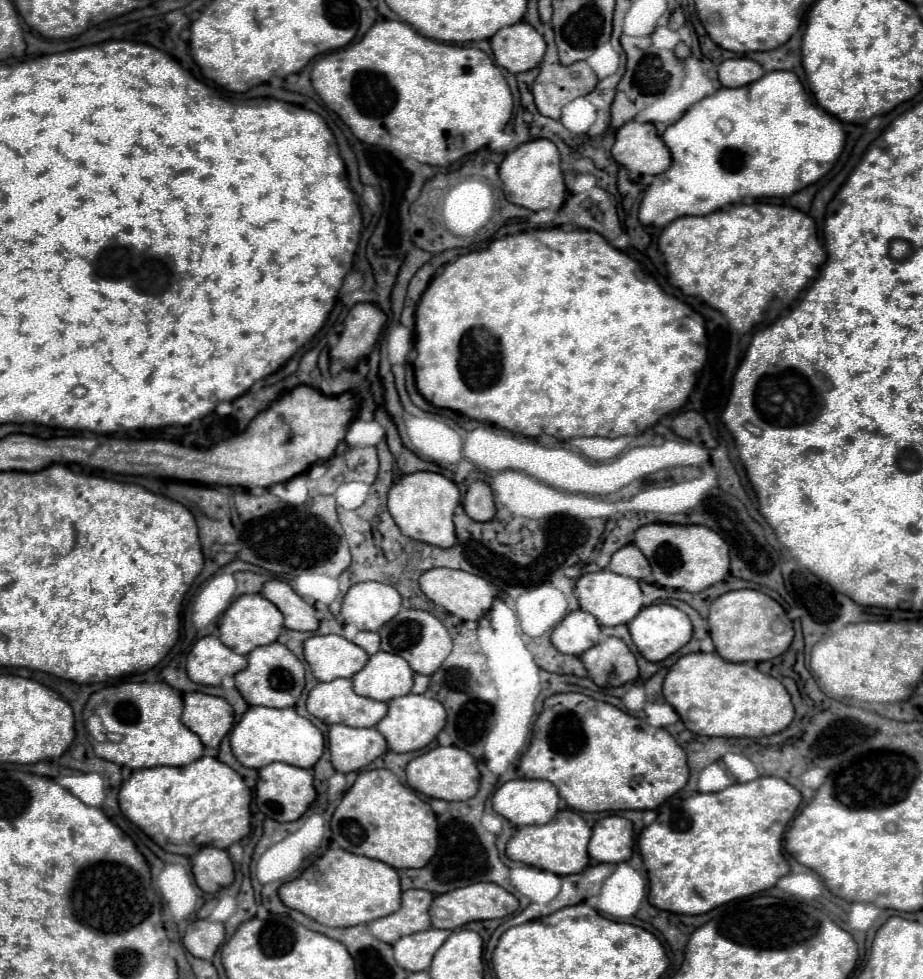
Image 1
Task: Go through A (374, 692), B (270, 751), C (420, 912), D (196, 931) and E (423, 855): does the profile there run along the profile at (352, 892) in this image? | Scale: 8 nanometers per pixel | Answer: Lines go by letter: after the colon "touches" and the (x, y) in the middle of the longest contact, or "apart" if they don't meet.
A: apart
B: apart
C: touches (389, 913)
D: apart
E: touches (364, 855)

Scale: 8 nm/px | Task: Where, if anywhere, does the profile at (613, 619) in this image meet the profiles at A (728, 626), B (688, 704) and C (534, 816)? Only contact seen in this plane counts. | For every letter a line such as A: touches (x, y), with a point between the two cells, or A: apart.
A: apart
B: apart
C: apart

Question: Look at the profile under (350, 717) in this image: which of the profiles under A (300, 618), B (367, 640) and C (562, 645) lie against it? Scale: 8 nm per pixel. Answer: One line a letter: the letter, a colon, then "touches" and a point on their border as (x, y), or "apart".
A: apart
B: apart
C: apart

